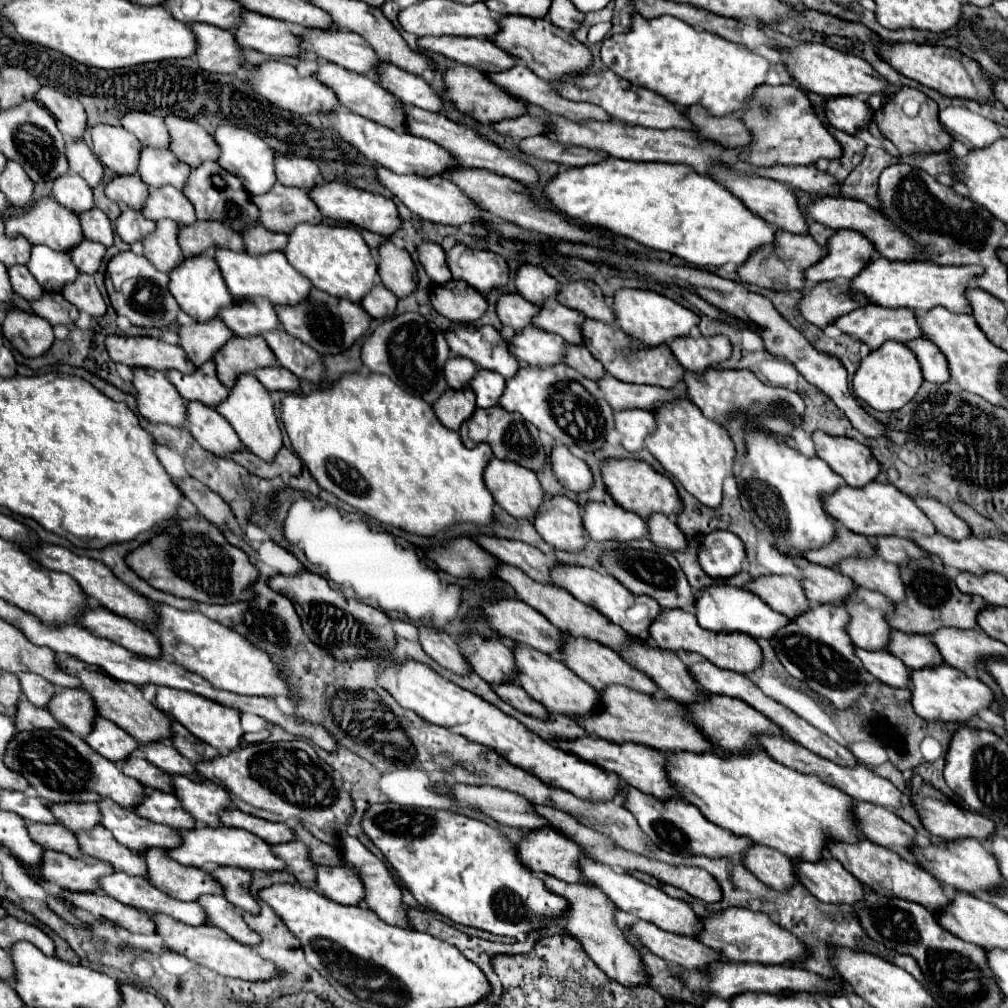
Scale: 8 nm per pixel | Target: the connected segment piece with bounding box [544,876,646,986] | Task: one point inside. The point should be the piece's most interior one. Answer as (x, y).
(589, 918)

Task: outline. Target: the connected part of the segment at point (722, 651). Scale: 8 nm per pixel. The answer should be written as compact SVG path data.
M680 608L664 610L660 614L660 618L652 622L650 634L658 648L672 650L672 652L678 652L678 650L698 652L706 660L716 664L718 668L728 668L728 670L734 670L740 674L750 674L756 668L760 668L764 662L762 648L758 646L756 640L752 640L752 636L744 636L742 632L732 632L732 634L708 632L706 628L700 628L700 624L696 624L696 614L692 614L690 610L680 610Z

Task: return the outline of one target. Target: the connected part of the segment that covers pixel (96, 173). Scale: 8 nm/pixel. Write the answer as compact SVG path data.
M84 140L68 142L66 144L66 156L68 156L70 170L76 172L78 176L82 176L92 188L102 184L102 180L104 180L104 166L92 154L92 150L86 146Z

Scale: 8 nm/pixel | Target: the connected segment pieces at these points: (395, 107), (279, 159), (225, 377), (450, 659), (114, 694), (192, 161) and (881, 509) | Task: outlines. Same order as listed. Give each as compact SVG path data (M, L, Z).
M318 58L316 64L318 64L318 68L316 68L314 76L324 86L332 88L332 92L336 94L340 106L344 106L344 108L348 108L348 110L352 110L352 112L356 112L364 118L370 118L378 124L394 128L394 130L400 130L404 126L404 112L400 112L400 100L396 96L388 94L384 88L380 88L370 76L360 76L356 72L348 72L346 68L340 68L338 64L328 64L322 58Z
M276 154L276 176L280 184L302 188L308 192L322 182L320 168L316 168L312 160L296 158L296 156L282 156L282 154Z
M234 336L214 356L218 378L226 388L232 388L240 374L252 374L260 368L276 366L278 360L272 356L264 338L238 338Z
M420 628L420 644L424 652L434 658L442 668L456 672L456 674L470 674L470 664L464 660L458 644L454 638L450 638L444 630L436 628Z
M66 658L58 662L68 674L74 674L80 678L80 688L84 692L90 694L90 698L94 700L94 706L98 710L100 716L112 720L114 724L118 724L122 730L128 730L130 736L134 736L134 740L138 744L148 744L148 742L156 742L160 738L170 736L170 718L160 712L152 702L144 700L140 688L136 684L128 684L128 682L120 682L120 680L112 680L108 674L100 672L100 668L96 666L88 666L82 660L76 658Z
M168 116L164 122L172 138L170 150L176 154L180 162L192 168L208 160L216 162L216 156L220 154L220 150L216 148L216 140L212 140L212 134L208 134L196 122L184 120L178 116Z
M870 482L864 488L842 486L834 494L828 494L824 498L824 506L826 506L826 512L834 520L844 524L848 530L868 536L868 538L876 538L876 536L904 536L906 538L910 532L918 532L924 536L936 534L934 524L914 504L914 500L906 496L904 492L900 492L898 488L894 488L892 484Z

